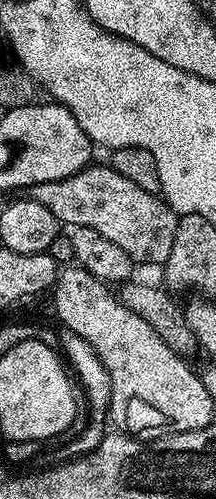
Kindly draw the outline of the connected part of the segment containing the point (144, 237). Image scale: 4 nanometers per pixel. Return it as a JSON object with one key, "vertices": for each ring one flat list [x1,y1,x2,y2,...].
{"vertices":[[88,164,81,172,65,180,30,187,29,196,45,204,45,208,49,208,64,227,80,226,101,232,101,236,125,248,132,263,148,262,156,267,165,264,169,260,169,252,173,252,173,236,177,236,179,215,175,209,162,197,145,192,145,188,137,188,137,184,125,180,125,176,110,164,95,165]]}

